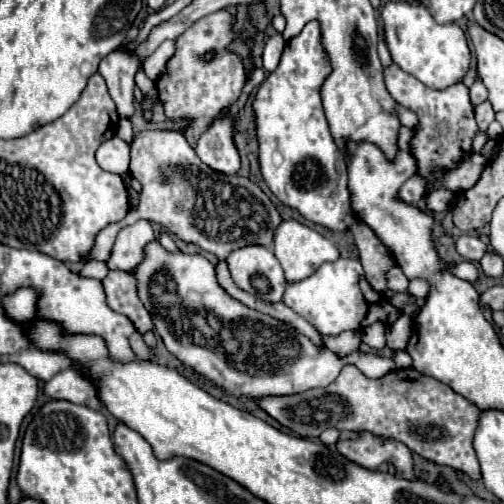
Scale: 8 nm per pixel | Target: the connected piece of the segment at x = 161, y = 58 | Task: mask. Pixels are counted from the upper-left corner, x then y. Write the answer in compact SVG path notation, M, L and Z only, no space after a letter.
M163 41L157 47L157 51L143 65L143 69L145 69L145 73L147 73L149 79L157 81L161 77L161 73L167 67L167 61L171 59L171 55L175 55L175 49L177 49L177 43L175 41Z

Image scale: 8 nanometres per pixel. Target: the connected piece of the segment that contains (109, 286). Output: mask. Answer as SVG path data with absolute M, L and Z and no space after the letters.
M109 271L101 283L107 295L107 305L115 313L129 317L139 333L153 329L151 315L145 311L143 303L137 299L137 287L135 287L137 281L133 279L133 273Z

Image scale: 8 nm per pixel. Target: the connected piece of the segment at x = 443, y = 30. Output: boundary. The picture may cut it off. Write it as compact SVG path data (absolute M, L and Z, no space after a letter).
M405 1L387 3L381 9L381 23L383 23L383 37L391 59L399 65L405 73L417 77L429 89L447 89L459 81L469 71L471 53L467 47L465 33L459 25L447 23L439 25L431 13L421 5L411 5Z

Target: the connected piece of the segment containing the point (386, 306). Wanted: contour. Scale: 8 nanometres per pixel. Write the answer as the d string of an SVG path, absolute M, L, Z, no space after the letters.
M339 257L337 261L323 263L311 277L289 283L283 303L309 321L325 337L335 337L343 331L365 329L373 323L383 323L387 327L393 325L401 315L401 311L393 307L383 293L377 293L369 285L361 261L355 257Z

